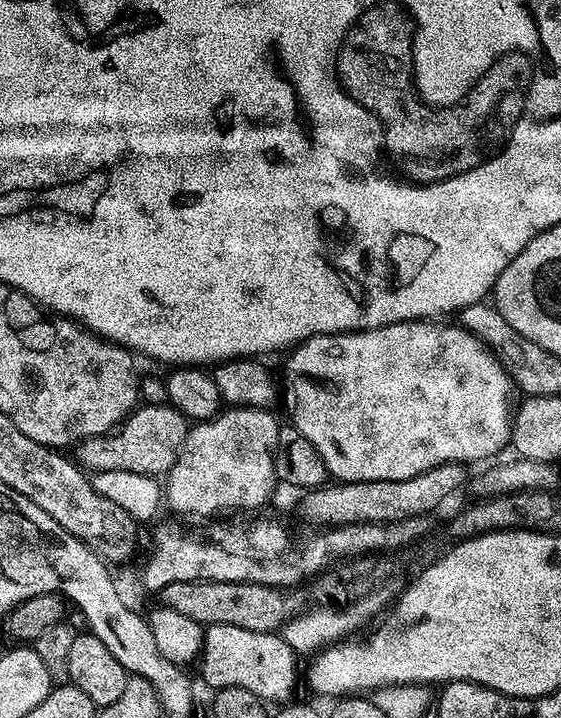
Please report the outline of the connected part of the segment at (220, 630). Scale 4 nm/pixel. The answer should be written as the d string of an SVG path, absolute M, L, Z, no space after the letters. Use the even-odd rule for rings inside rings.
M210 625L204 630L204 646L198 657L198 665L200 664L200 672L212 690L245 688L265 702L288 702L293 699L292 691L296 688L296 660L297 653L285 642L283 635L276 632L255 633L253 630L239 629L238 626Z

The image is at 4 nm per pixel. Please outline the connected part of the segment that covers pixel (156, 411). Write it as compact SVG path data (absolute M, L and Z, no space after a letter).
M167 402L158 405L144 404L137 407L132 415L111 434L81 441L78 446L81 460L79 463L85 469L90 468L89 471L94 474L122 470L130 471L131 474L160 478L175 467L176 460L184 451L184 443L189 431L188 417L181 414L171 404Z

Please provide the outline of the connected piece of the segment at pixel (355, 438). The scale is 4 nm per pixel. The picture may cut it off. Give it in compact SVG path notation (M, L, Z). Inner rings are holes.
M404 320L401 324L387 324L381 328L367 328L364 332L338 332L335 334L317 334L311 336L309 340L303 340L300 344L295 345L287 353L288 361L284 364L284 388L282 384L282 396L292 403L292 420L290 420L291 427L297 428L303 434L310 446L314 446L314 450L318 450L318 454L322 458L322 462L328 468L329 477L335 478L340 482L362 482L363 480L405 480L406 478L414 478L418 474L422 474L426 470L430 470L439 464L458 464L461 462L469 462L468 460L488 460L491 456L496 456L505 447L509 447L512 438L512 422L513 417L508 412L508 395L514 392L514 385L509 380L507 374L504 372L503 366L494 359L491 352L484 347L480 341L476 340L464 328L453 326L453 328L439 328L439 323L425 322L423 320Z

